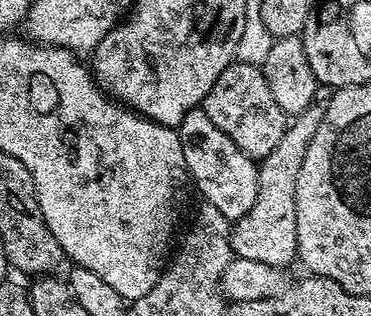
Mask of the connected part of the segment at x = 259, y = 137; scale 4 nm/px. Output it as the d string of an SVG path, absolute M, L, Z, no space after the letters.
M238 59L217 75L217 83L213 83L201 107L209 119L213 119L213 123L217 123L217 127L221 127L221 131L225 131L225 135L229 135L229 139L233 139L233 143L237 143L237 147L241 147L241 151L256 163L281 143L281 135L285 135L289 124L288 113L277 107L273 94L269 92L262 68Z

